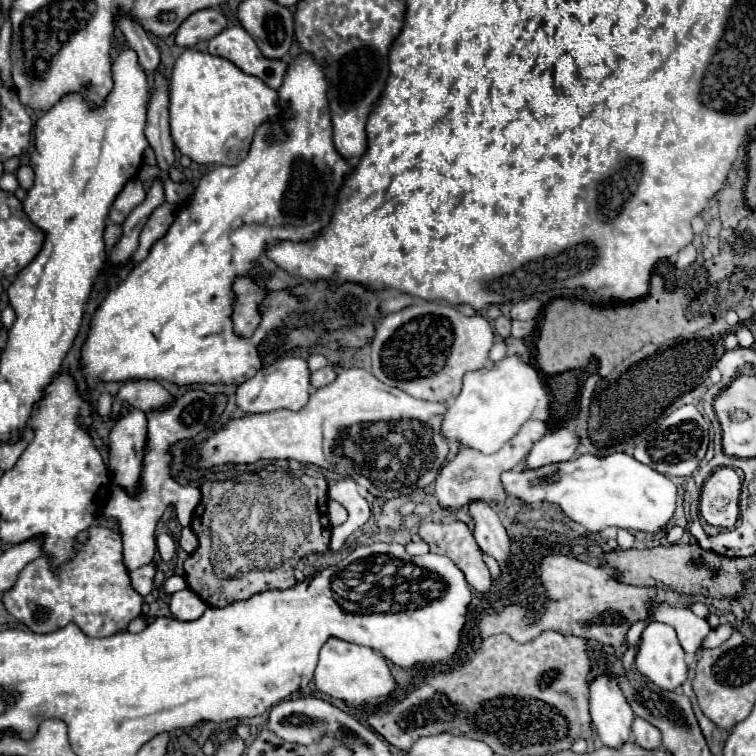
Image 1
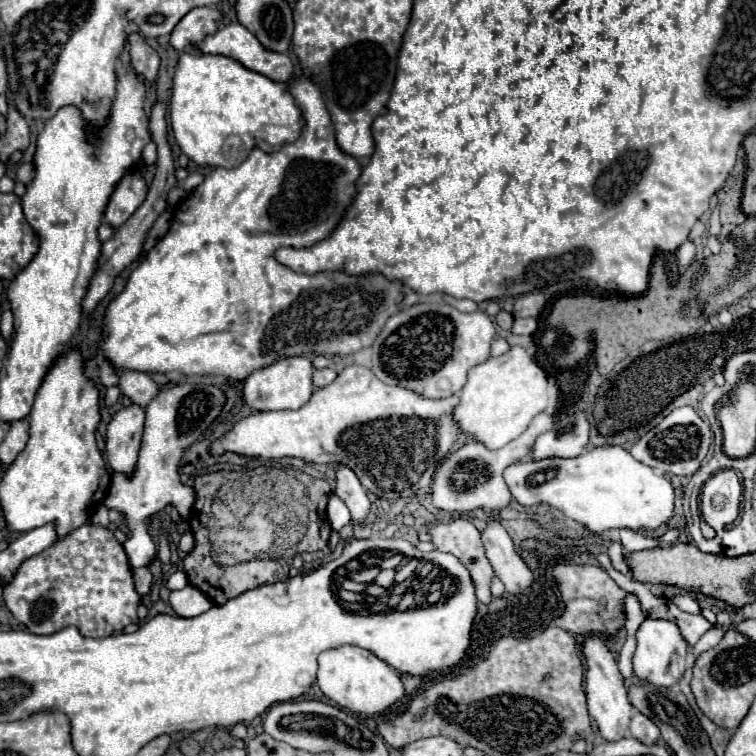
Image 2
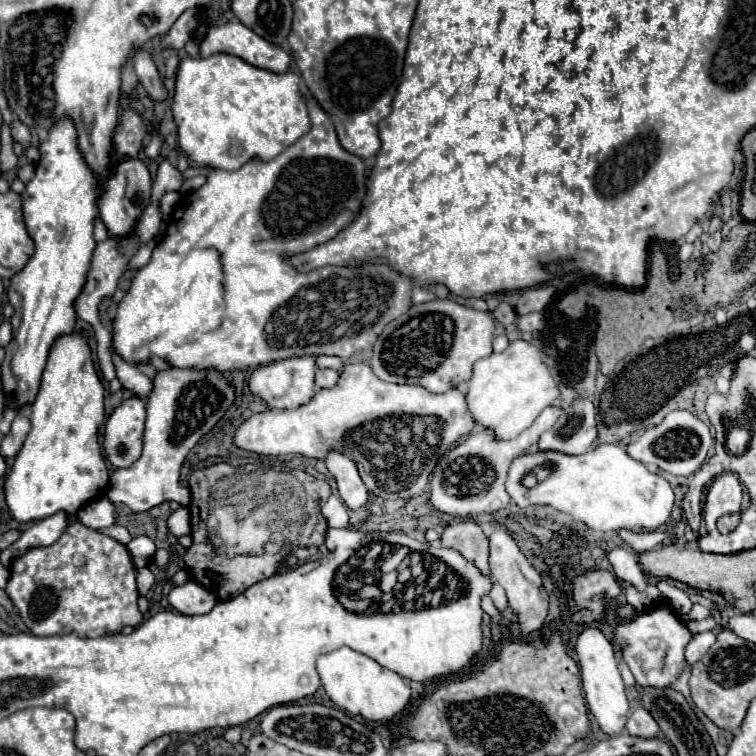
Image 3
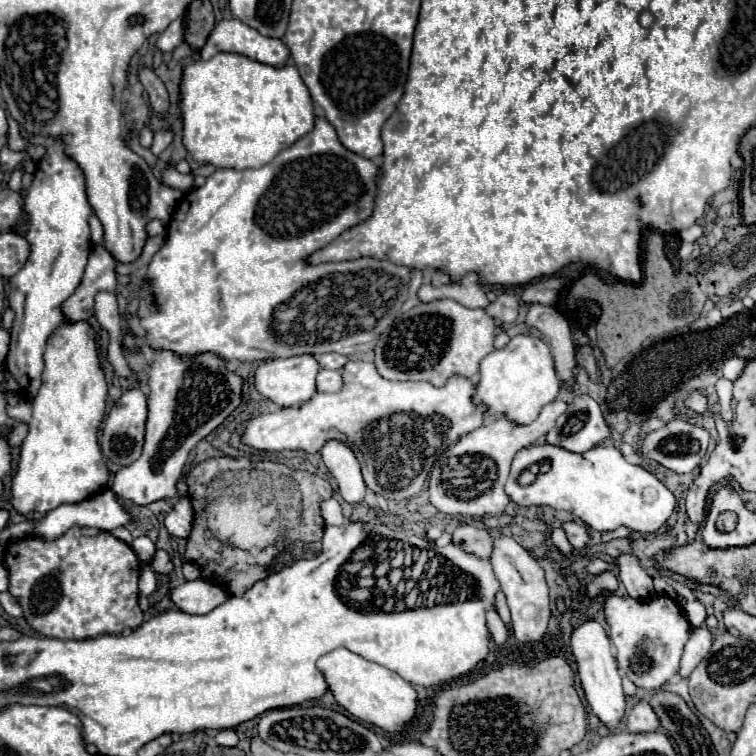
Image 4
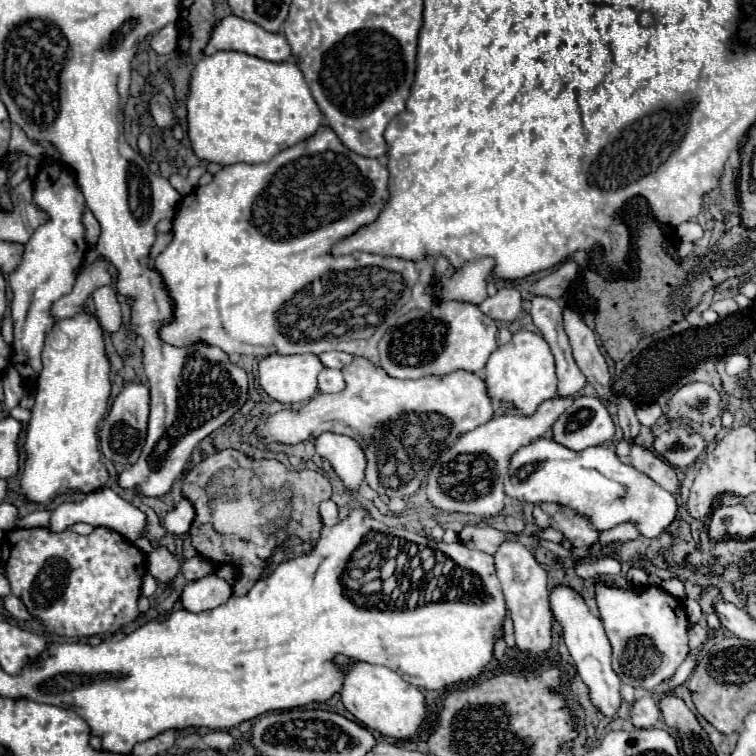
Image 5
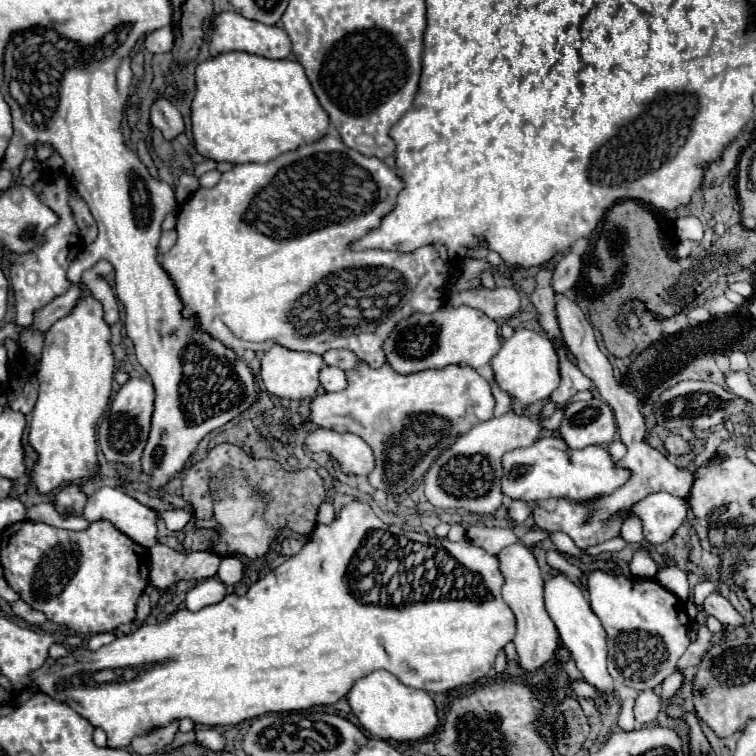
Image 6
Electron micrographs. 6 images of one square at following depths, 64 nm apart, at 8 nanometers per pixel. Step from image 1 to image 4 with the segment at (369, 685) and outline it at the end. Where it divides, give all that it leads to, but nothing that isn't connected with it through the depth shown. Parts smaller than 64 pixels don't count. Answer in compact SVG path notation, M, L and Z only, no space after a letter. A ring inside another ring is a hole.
M338 648L318 660L318 668L324 672L330 692L334 694L336 702L346 708L352 716L366 724L374 724L384 732L398 734L404 732L406 726L416 718L418 708L418 694L412 684L400 678L396 672L364 660L346 648Z

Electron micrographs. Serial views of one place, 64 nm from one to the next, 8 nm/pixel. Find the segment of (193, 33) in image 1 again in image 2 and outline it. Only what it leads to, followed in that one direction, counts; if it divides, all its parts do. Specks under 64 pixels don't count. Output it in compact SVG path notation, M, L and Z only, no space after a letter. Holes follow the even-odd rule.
M194 8L172 30L170 46L182 52L186 46L200 42L206 34L212 34L222 24L222 12L218 8Z

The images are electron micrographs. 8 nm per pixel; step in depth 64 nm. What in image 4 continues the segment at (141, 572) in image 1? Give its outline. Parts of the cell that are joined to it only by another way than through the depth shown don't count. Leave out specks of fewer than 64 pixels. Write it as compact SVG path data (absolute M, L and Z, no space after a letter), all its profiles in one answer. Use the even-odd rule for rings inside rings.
M140 574L140 594L150 596L156 590L156 576L154 574Z

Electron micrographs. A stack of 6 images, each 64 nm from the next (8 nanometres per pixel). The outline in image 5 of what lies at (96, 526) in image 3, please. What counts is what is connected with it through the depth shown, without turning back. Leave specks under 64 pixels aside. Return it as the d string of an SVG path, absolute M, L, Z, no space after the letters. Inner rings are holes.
M98 488L94 492L90 492L82 502L64 502L58 504L52 512L52 524L50 530L60 532L66 530L70 524L74 522L86 522L90 526L108 526L116 532L120 532L124 538L128 538L130 542L136 542L138 538L142 538L146 534L146 526L148 526L148 516L136 508L134 504L130 504L128 500L124 500L122 496L118 496L112 488Z

